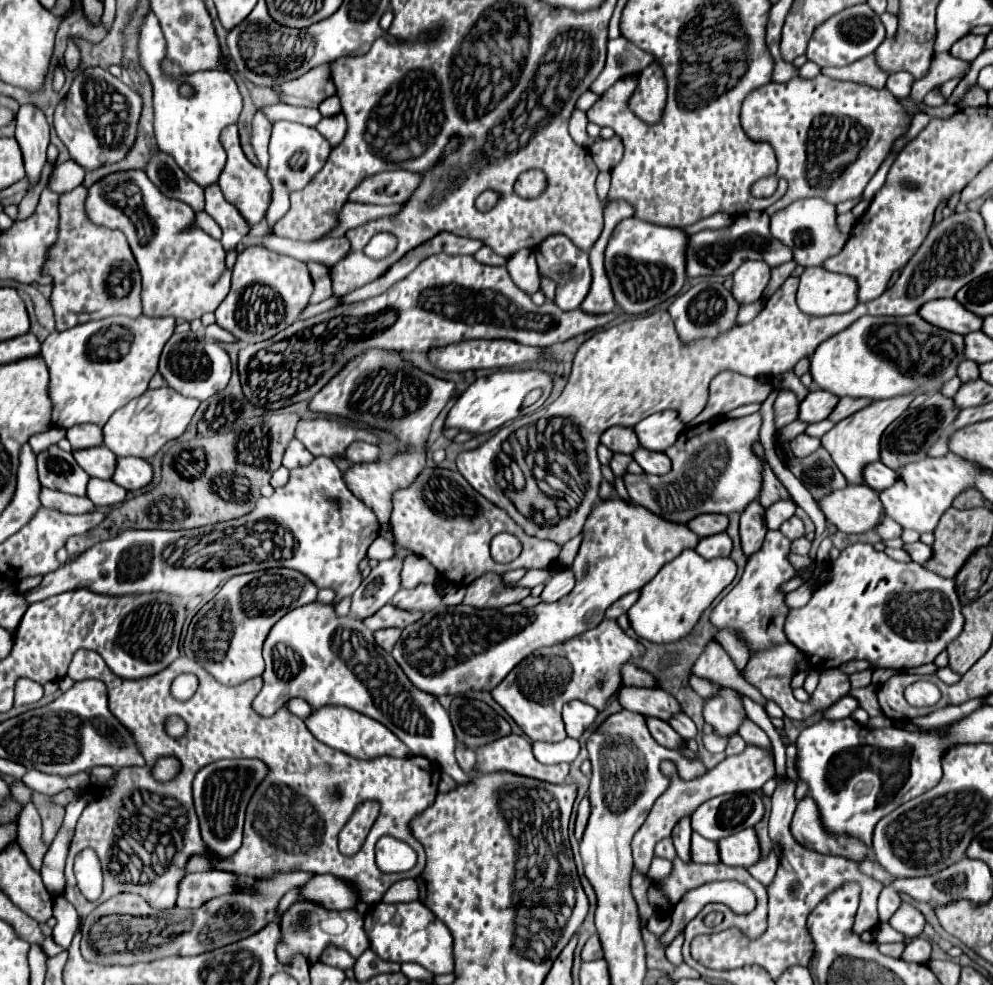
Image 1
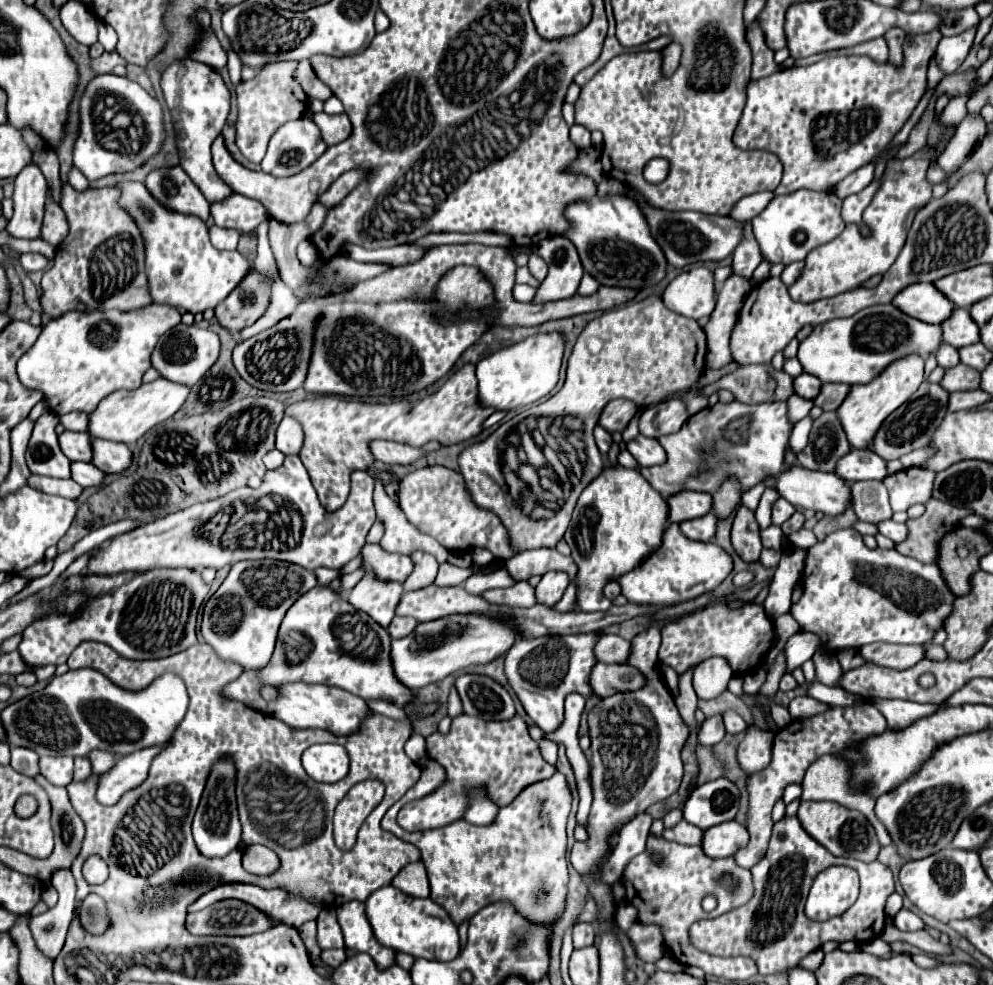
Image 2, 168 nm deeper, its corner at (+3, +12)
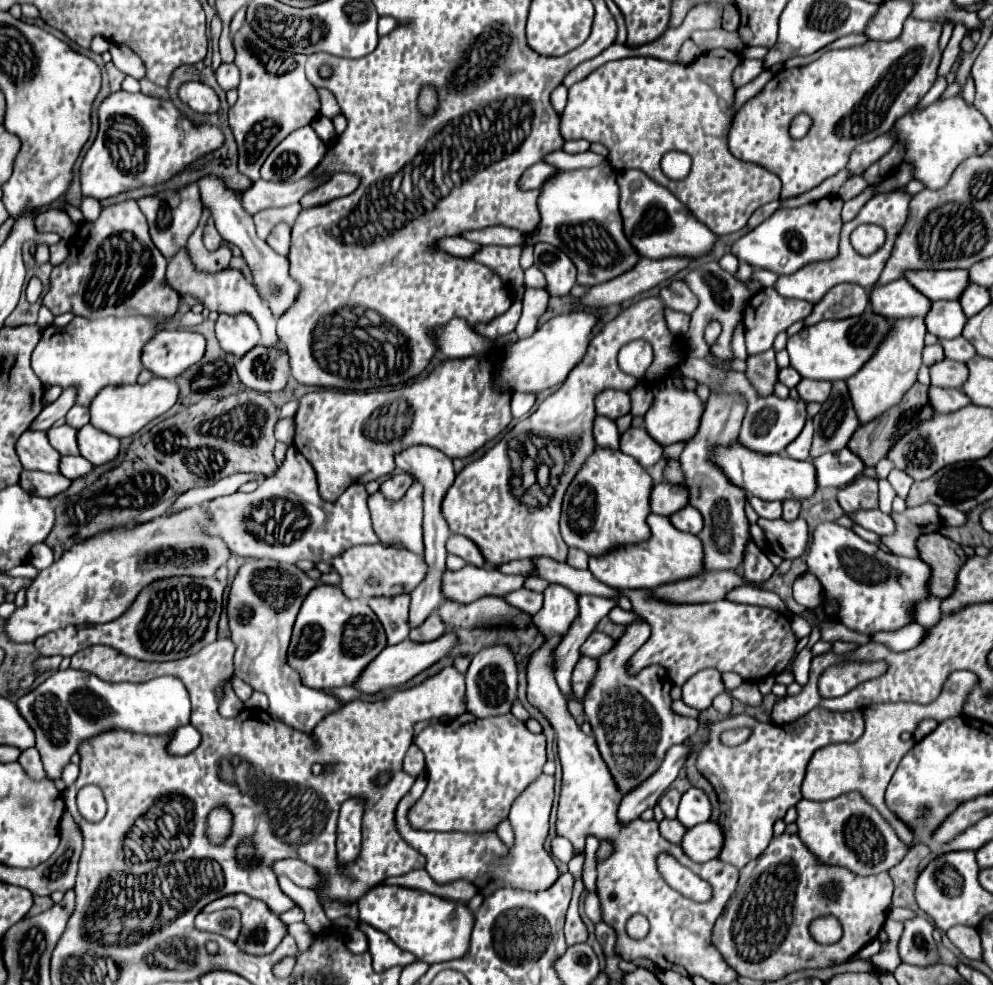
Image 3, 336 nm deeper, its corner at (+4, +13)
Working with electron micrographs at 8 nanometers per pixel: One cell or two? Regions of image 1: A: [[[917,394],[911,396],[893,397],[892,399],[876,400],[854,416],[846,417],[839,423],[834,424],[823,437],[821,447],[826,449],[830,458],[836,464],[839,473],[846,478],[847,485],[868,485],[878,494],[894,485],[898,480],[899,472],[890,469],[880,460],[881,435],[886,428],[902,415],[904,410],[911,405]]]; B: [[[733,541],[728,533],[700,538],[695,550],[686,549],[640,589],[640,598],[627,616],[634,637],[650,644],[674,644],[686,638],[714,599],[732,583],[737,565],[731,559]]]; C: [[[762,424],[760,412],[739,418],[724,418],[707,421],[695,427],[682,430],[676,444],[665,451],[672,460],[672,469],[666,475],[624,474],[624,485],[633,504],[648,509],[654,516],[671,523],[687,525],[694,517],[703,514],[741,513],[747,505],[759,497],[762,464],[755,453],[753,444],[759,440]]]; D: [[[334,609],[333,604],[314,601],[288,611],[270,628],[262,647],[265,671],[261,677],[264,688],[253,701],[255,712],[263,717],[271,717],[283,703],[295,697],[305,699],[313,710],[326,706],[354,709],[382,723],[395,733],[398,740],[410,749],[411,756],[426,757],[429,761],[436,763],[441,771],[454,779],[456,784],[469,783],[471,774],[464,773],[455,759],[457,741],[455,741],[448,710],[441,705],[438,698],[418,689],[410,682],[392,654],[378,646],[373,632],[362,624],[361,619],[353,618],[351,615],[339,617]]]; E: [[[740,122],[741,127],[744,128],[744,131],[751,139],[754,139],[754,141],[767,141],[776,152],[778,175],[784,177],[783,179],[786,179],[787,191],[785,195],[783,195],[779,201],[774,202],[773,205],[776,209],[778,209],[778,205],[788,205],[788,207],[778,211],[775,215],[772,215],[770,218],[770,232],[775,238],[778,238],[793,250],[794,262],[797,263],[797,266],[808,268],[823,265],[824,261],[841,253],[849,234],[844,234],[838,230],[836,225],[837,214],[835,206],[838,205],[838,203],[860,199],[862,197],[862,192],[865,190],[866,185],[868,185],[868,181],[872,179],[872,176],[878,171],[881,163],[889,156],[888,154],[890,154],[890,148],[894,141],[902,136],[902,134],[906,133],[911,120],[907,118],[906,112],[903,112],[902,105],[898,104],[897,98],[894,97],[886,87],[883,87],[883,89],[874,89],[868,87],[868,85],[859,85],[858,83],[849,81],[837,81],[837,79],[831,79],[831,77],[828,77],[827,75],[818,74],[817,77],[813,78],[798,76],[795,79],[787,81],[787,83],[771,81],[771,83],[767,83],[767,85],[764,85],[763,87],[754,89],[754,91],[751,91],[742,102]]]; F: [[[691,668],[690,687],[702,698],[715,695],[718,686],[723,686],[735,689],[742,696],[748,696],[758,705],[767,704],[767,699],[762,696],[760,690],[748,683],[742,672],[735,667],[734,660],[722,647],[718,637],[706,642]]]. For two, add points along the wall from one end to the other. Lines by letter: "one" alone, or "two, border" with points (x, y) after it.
A: two, border (880, 460), (870, 462), (863, 469), (863, 483)
B: two, border (694, 550), (705, 558), (729, 557)
C: one
D: one
E: two, border (788, 205), (796, 199), (817, 196), (824, 198), (834, 206)
F: two, border (692, 673), (707, 678), (717, 686)

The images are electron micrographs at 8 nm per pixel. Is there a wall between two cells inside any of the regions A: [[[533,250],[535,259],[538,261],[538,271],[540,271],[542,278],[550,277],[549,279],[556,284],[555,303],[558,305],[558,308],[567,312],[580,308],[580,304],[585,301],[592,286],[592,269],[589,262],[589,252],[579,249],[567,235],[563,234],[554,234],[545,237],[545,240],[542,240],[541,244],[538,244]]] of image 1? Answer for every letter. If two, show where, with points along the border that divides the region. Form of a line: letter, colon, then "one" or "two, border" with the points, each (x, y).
A: one

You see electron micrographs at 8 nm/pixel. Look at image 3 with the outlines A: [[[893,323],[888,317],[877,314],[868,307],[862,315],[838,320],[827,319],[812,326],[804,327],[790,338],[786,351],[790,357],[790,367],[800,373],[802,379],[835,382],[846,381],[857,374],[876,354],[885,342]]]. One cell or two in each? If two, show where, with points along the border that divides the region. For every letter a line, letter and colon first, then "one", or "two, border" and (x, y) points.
A: one

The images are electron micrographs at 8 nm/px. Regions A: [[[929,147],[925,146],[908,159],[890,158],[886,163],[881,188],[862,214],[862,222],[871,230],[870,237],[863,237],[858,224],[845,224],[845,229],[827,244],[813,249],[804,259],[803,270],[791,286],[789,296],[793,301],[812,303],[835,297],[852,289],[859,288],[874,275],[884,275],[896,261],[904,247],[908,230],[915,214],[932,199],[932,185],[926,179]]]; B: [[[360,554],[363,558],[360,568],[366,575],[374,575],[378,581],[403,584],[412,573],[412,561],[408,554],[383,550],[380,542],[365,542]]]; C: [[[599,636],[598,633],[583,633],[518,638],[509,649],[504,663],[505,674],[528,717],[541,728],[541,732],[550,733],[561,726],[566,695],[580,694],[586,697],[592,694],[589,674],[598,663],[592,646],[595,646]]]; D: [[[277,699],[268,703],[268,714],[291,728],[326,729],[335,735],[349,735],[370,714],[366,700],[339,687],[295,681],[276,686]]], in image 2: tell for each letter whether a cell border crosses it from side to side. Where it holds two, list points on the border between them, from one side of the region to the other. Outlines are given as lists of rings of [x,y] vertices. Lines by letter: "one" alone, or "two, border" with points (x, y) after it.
A: one
B: one
C: one
D: one

